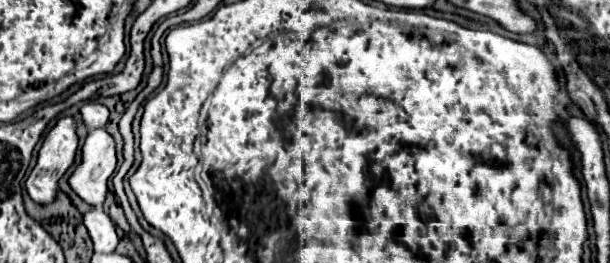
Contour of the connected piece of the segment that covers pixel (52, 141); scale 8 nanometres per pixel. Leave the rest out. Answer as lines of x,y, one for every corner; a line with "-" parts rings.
64,116
46,134
44,144
38,152
36,166
26,180
26,190
34,202
48,204
56,198
58,180
74,164
76,150
76,122
72,116

